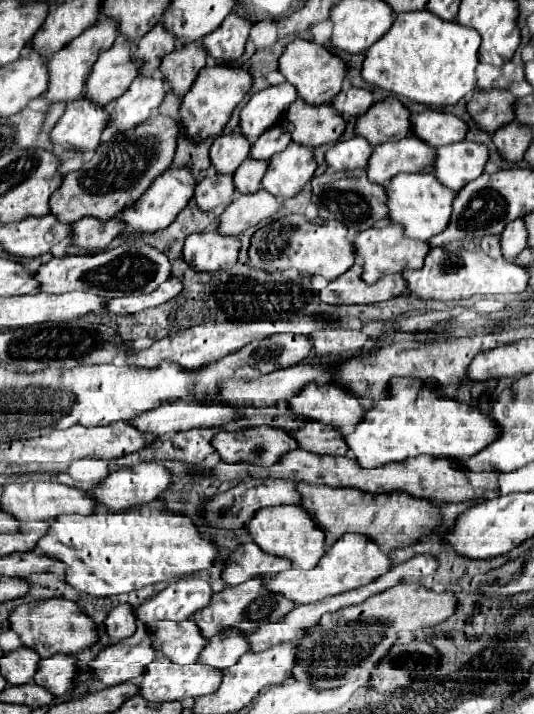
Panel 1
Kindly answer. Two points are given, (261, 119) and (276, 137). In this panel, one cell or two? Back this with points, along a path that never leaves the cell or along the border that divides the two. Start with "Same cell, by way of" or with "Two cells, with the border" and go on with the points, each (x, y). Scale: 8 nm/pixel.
Two cells, with the border (251, 142), (258, 139), (262, 133), (270, 130), (270, 127), (280, 124)

